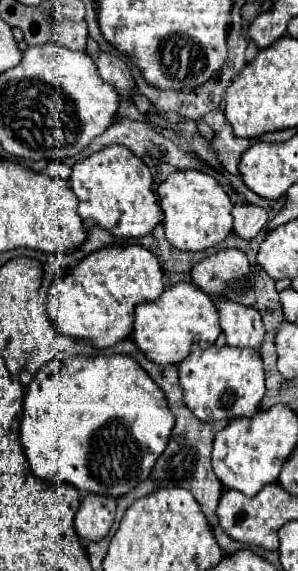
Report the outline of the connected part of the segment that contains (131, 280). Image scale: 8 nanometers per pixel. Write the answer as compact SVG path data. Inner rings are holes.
M140 245L102 247L54 283L52 295L60 301L56 327L62 335L90 341L98 349L112 347L132 333L136 305L156 301L164 293L162 279L164 273L152 251Z

